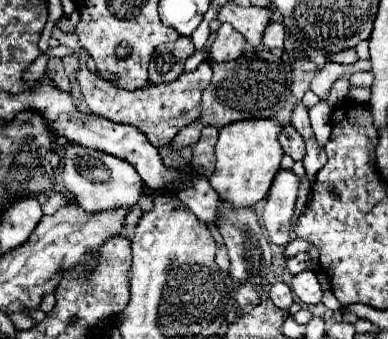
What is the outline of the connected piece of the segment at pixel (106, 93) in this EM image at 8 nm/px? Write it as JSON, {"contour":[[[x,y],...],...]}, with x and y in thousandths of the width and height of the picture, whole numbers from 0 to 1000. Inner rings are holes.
{"contour":[[[513,189],[508,206],[477,212],[461,224],[461,236],[441,248],[415,254],[369,254],[358,265],[312,265],[291,260],[271,236],[255,236],[250,218],[240,218],[224,195],[209,195],[198,206],[198,242],[209,260],[209,277],[219,289],[219,307],[229,324],[250,342],[265,342],[291,360],[338,366],[369,389],[384,419],[402,437],[428,428],[448,407],[466,378],[508,360],[518,348],[518,277],[544,242],[544,195]]]}

